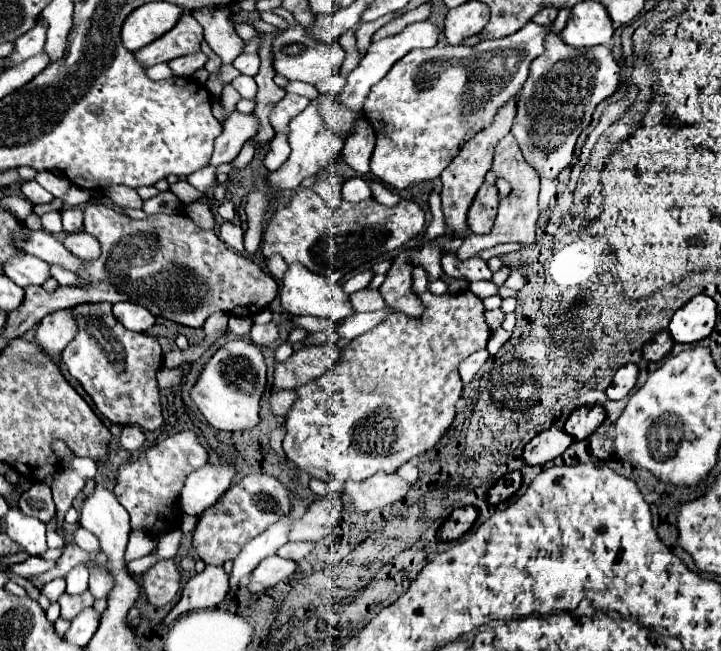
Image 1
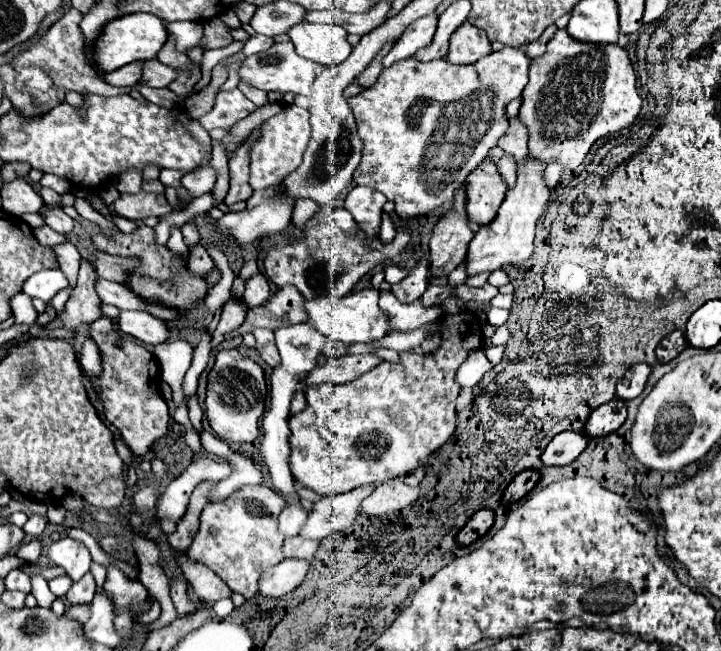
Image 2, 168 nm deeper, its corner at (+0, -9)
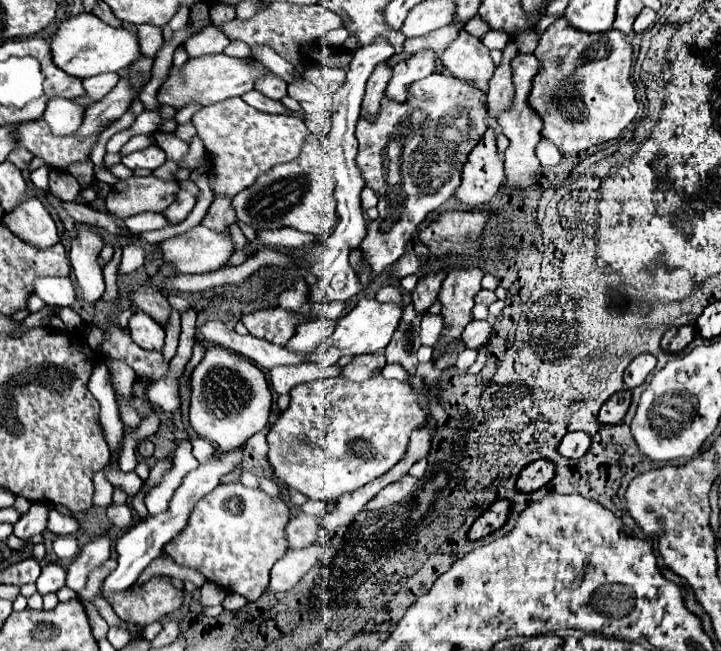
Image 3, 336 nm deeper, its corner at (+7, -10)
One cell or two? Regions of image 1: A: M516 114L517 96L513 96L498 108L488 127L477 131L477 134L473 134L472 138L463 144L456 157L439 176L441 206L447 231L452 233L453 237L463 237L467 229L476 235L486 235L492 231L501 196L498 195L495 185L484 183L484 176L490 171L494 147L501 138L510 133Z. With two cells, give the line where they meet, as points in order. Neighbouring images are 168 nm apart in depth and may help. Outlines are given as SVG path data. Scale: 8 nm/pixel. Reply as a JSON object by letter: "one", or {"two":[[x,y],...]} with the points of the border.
{"A":{"two":[[483,182],[473,196],[473,200],[466,212],[468,228]]}}

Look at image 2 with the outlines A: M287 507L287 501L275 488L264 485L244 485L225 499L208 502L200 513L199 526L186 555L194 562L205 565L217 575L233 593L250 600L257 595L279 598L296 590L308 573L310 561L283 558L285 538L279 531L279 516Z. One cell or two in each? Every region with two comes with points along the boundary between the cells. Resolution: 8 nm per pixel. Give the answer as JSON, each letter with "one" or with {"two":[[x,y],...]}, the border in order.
{"A":{"two":[[283,560],[270,566],[260,575],[258,580],[259,594]]}}

